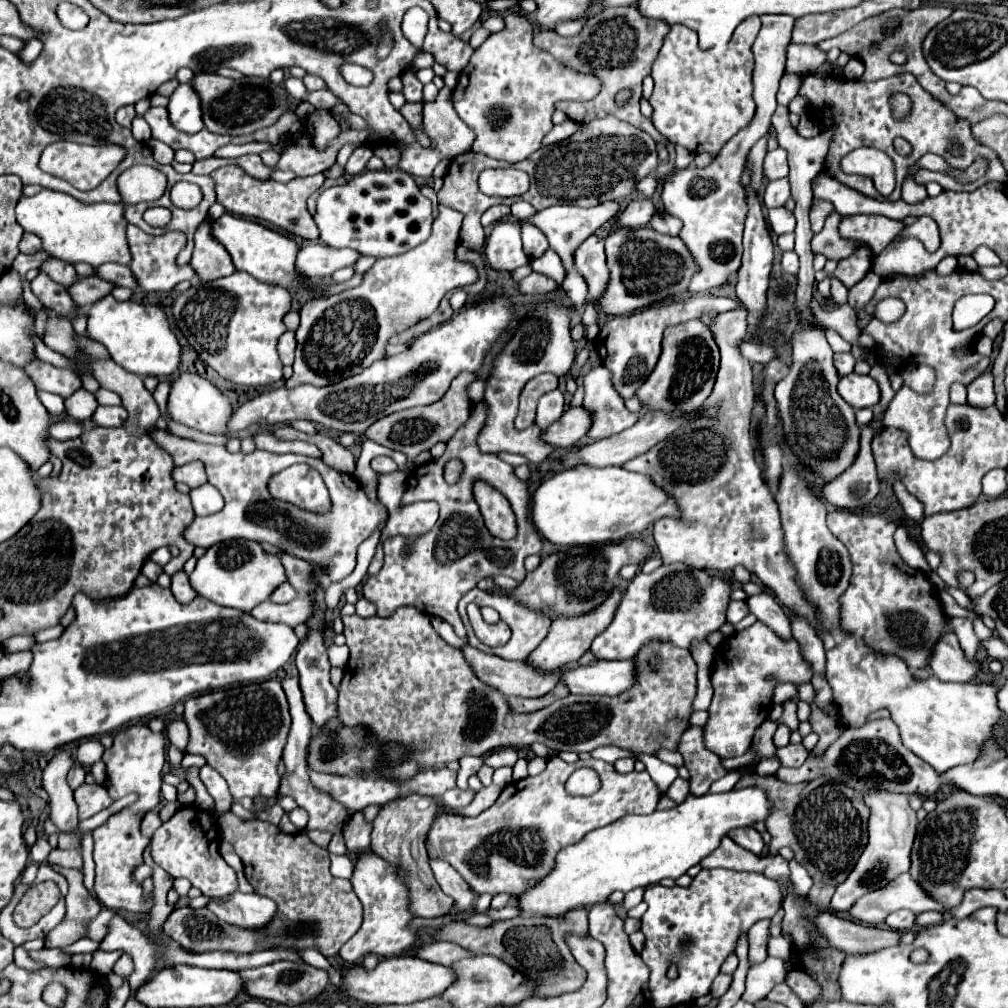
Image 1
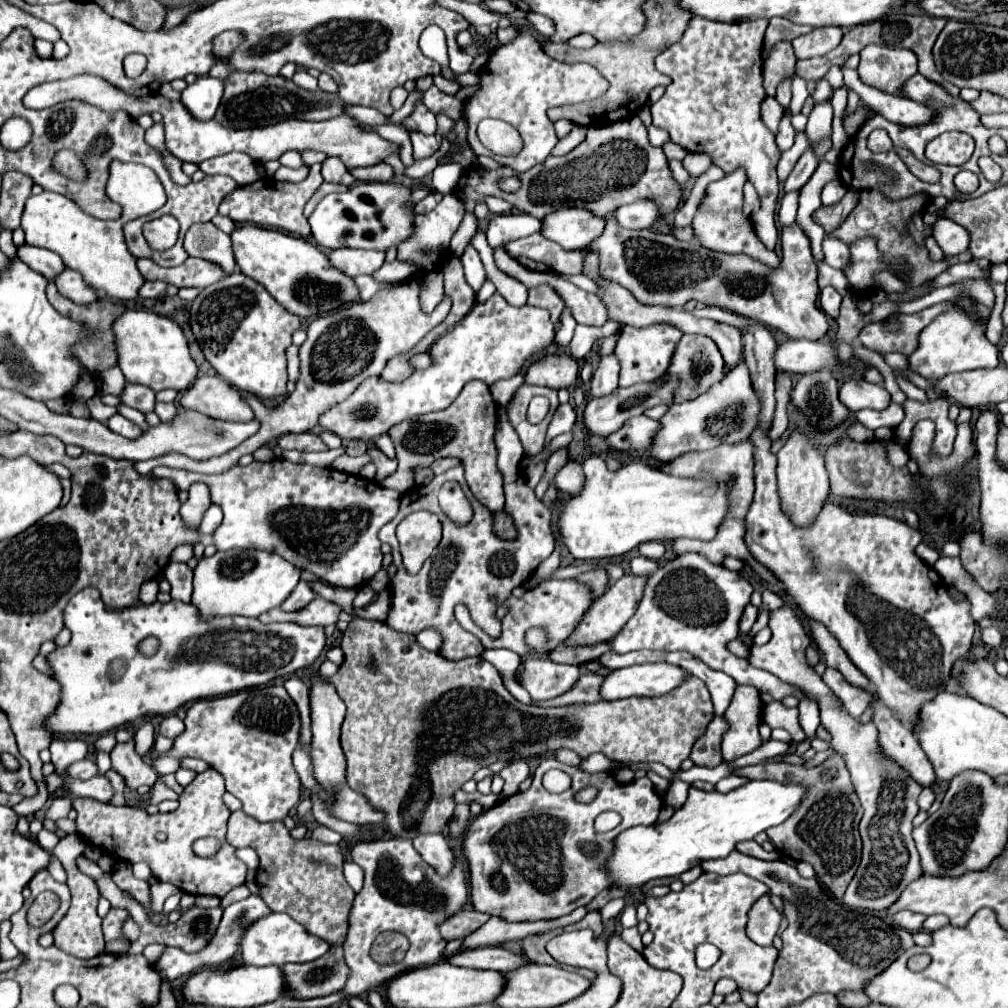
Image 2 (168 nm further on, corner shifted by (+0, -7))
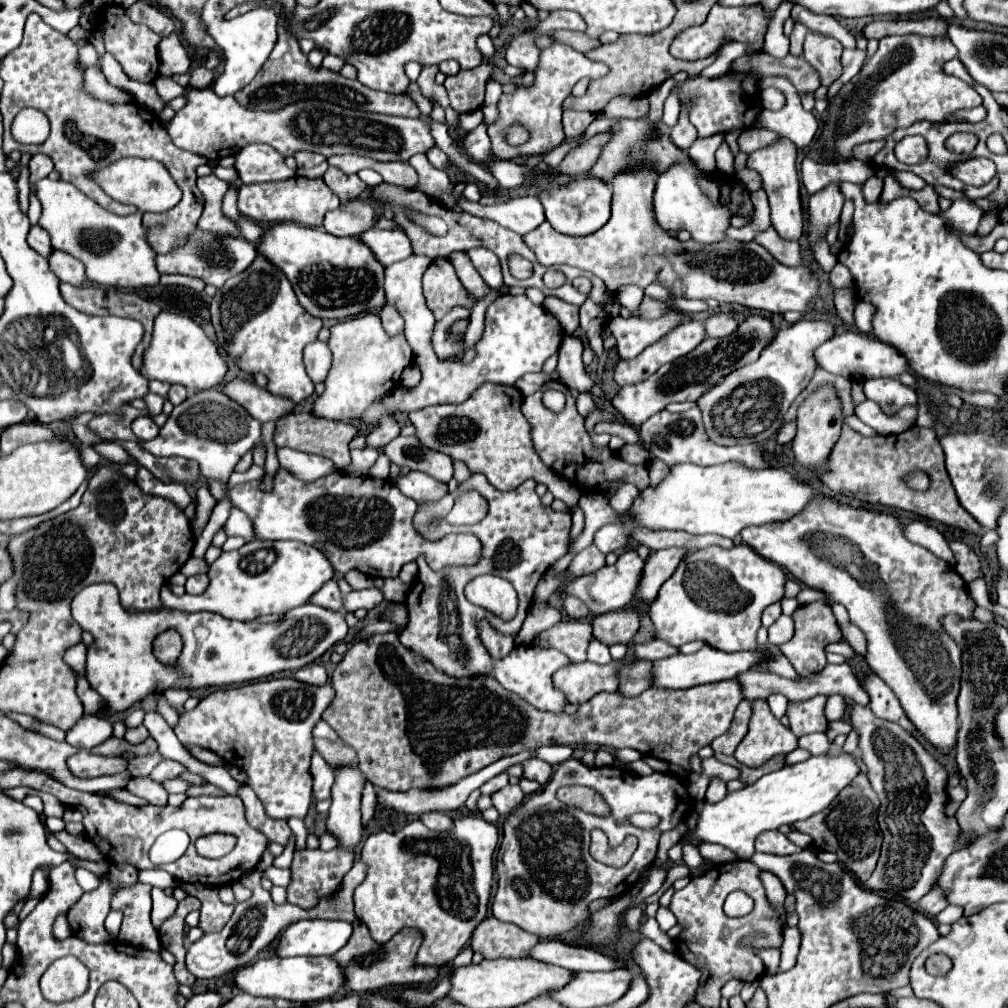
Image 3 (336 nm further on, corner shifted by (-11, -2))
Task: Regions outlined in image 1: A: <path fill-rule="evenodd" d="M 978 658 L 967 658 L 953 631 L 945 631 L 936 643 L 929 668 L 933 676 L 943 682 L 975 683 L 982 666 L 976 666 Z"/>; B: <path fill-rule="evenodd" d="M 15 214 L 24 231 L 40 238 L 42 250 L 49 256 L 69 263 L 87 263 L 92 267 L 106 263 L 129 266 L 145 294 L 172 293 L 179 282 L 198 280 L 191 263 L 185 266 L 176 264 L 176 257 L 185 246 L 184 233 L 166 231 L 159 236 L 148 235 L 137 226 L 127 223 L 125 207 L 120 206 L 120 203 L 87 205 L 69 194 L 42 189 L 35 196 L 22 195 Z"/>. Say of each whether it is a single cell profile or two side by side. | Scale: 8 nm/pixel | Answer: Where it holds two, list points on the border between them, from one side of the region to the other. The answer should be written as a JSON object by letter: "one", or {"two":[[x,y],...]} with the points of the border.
{"A":"one","B":{"two":[[127,223],[126,241],[131,256],[129,265]]}}

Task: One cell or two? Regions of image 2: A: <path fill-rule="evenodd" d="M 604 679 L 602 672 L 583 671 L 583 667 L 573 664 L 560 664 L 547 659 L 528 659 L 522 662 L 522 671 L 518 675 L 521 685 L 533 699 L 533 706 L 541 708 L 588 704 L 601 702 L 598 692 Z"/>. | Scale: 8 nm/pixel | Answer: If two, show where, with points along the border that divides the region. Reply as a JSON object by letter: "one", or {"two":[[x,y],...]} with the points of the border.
{"A":{"two":[[582,670],[580,676],[568,690],[552,698],[533,701]]}}

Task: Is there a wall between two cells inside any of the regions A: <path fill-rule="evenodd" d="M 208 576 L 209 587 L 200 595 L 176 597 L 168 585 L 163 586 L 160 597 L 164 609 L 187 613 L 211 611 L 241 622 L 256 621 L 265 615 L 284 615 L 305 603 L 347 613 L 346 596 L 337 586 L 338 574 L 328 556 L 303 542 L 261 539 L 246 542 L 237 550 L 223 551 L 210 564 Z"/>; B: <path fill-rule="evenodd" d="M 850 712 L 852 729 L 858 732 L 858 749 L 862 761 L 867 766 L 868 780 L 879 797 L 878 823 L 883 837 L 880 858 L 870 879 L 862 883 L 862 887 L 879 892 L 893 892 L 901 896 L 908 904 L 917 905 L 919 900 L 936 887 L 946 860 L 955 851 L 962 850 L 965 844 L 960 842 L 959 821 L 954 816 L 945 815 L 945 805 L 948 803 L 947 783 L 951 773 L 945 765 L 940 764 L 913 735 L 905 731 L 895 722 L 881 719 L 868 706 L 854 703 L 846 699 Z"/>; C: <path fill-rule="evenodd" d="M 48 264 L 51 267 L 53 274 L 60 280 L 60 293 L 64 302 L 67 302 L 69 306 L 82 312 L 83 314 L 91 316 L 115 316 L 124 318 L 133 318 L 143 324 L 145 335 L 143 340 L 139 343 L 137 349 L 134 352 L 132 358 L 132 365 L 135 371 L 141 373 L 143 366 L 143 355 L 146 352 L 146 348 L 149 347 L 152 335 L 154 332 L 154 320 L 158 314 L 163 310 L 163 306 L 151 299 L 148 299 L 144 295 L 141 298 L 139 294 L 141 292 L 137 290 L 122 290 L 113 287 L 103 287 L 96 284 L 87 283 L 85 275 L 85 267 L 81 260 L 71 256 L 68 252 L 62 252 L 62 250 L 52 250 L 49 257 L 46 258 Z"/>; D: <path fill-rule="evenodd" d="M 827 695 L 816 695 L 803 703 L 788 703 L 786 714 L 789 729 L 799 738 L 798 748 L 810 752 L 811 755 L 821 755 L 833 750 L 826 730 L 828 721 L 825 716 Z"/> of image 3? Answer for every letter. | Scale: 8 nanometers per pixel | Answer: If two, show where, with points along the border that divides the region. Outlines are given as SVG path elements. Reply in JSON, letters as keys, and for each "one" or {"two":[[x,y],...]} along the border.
{"A":{"two":[[335,578],[329,579],[308,602]]},"B":"one","C":{"two":[[60,283],[67,282],[77,286],[87,283]]},"D":{"two":[[825,733],[814,732],[798,737]]}}

